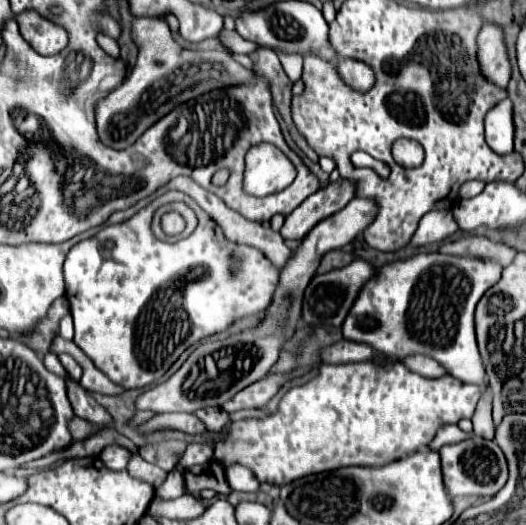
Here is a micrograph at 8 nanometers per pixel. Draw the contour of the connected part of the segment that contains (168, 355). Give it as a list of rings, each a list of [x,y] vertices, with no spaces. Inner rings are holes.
[[[167,192],[139,210],[133,218],[121,224],[107,226],[93,238],[75,244],[67,254],[63,274],[65,298],[69,300],[69,310],[75,322],[75,344],[115,384],[121,384],[123,388],[143,388],[159,380],[191,344],[209,334],[227,330],[241,316],[265,312],[279,278],[279,268],[273,268],[271,262],[265,260],[265,256],[255,248],[231,244],[223,236],[221,228],[207,216],[207,212],[203,212],[187,194]],[[171,202],[185,202],[189,208],[193,208],[193,212],[197,212],[199,218],[195,232],[173,244],[161,242],[151,230],[155,210]],[[235,254],[243,256],[243,270],[239,270],[237,276],[231,276],[229,262]]]

